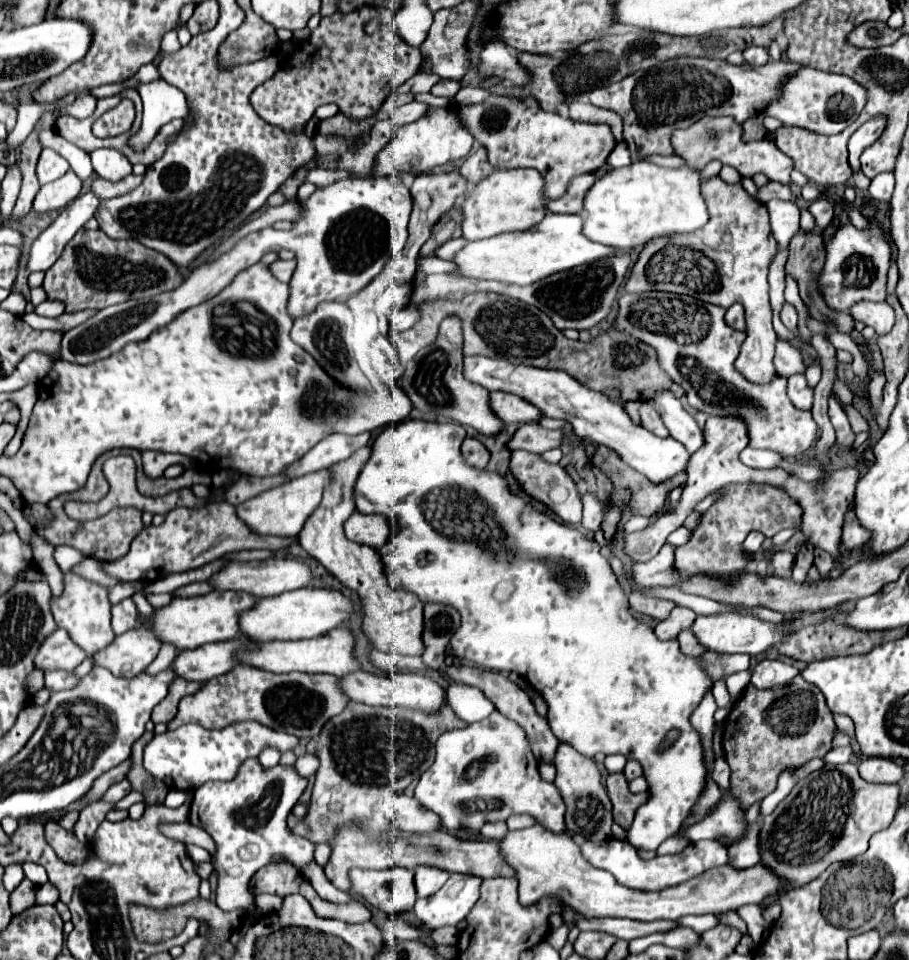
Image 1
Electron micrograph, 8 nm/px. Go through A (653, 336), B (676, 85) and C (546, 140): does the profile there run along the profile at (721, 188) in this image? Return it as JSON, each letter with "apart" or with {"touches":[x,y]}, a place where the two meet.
{"A":{"touches":[676,293]},"B":"apart","C":"apart"}

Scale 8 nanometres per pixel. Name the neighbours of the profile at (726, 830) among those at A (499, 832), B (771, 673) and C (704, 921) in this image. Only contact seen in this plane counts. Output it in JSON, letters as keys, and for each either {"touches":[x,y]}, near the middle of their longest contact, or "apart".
{"A":"apart","B":"apart","C":"apart"}

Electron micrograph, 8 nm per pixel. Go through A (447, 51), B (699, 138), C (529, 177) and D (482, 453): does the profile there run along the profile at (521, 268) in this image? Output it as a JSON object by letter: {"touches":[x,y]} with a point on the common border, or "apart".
{"A":"apart","B":"apart","C":{"touches":[510,231]},"D":"apart"}

